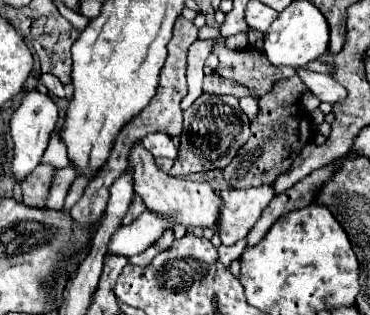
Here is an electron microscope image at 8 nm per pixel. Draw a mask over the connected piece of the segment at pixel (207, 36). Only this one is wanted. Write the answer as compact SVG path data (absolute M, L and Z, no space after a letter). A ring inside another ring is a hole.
M203 26L199 30L199 40L213 42L213 54L219 56L219 66L213 70L221 78L231 78L237 82L262 82L262 90L250 89L252 96L260 98L269 93L273 86L269 82L277 82L295 74L293 68L287 66L271 66L261 50L229 50L225 46L225 38L221 36L217 26Z

